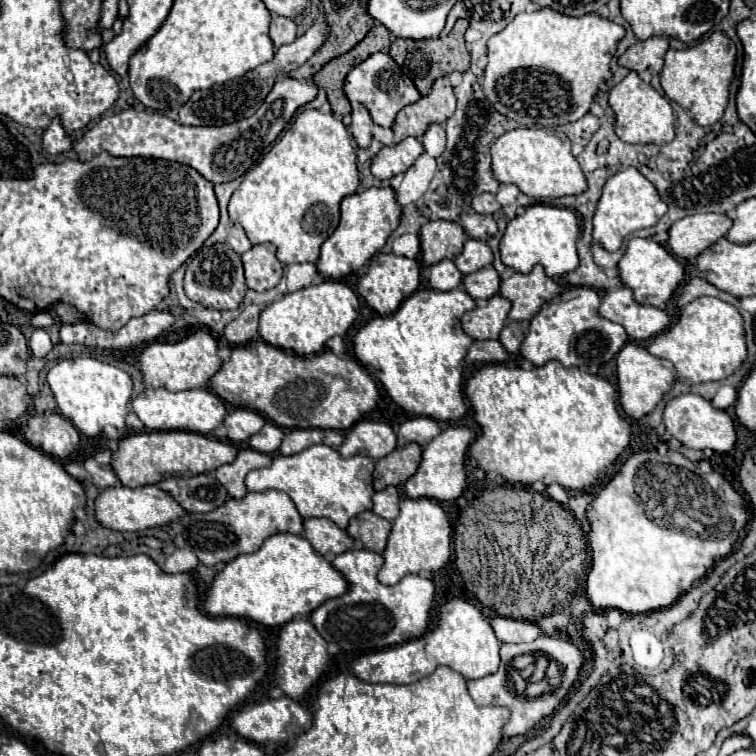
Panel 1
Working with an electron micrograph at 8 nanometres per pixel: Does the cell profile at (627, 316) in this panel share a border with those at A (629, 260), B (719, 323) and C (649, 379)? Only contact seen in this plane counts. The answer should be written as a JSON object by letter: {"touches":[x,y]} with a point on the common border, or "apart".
{"A":{"touches":[638,302]},"B":{"touches":[659,332]},"C":{"touches":[636,341]}}

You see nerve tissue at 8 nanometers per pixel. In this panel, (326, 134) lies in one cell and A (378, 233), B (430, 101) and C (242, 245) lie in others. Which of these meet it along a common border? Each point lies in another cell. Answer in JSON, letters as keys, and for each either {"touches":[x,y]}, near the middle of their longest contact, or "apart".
{"A":{"touches":[337,223]},"B":"apart","C":{"touches":[245,233]}}

